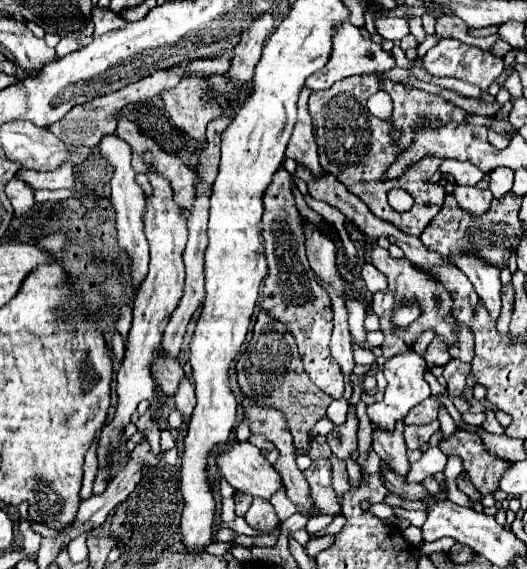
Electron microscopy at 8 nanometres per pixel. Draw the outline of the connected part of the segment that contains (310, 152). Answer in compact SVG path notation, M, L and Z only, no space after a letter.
M304 88L300 92L300 98L298 98L298 122L296 122L296 128L294 128L292 138L288 142L286 156L290 156L296 162L302 160L302 164L306 164L312 172L318 174L324 168L320 168L320 162L318 162L318 150L316 150L316 140L314 140L312 118L308 114L308 96L310 96L310 90Z

